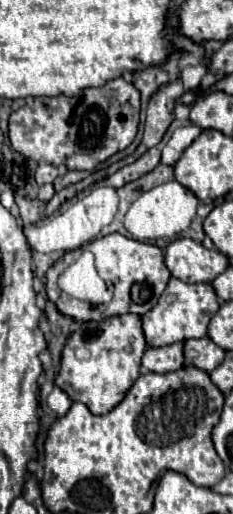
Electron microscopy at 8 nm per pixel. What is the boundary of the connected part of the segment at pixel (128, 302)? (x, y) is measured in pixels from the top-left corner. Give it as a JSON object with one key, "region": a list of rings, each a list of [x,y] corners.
{"region":[[[109,234],[109,236],[103,236],[103,238],[97,238],[93,242],[87,244],[87,250],[91,250],[95,254],[95,260],[97,260],[97,270],[101,274],[105,274],[109,280],[115,280],[113,282],[113,294],[111,294],[111,302],[105,302],[105,304],[91,304],[91,302],[83,302],[83,300],[77,300],[69,294],[65,294],[59,286],[57,286],[57,278],[59,274],[63,272],[63,268],[67,266],[65,258],[61,258],[49,272],[47,272],[47,296],[51,302],[55,302],[55,306],[59,308],[59,312],[63,312],[65,316],[71,316],[75,320],[105,320],[109,316],[119,316],[119,314],[127,314],[127,312],[133,312],[133,314],[145,314],[149,312],[159,296],[163,294],[169,278],[171,278],[171,272],[169,268],[165,266],[165,256],[163,256],[163,250],[159,246],[153,246],[153,244],[145,244],[145,242],[139,242],[139,240],[133,240],[133,238],[127,238],[123,234]]]}

